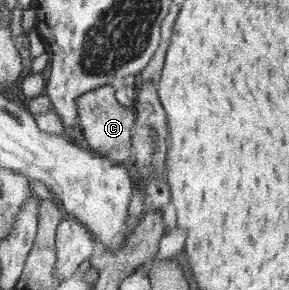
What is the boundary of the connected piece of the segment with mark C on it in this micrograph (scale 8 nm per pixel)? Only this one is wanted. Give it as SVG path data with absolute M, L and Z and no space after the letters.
M101 86L99 89L91 90L78 98L80 127L84 133L86 147L100 157L108 157L115 162L127 162L133 155L134 130L136 126L136 112L129 109L118 100L118 91L112 86Z

